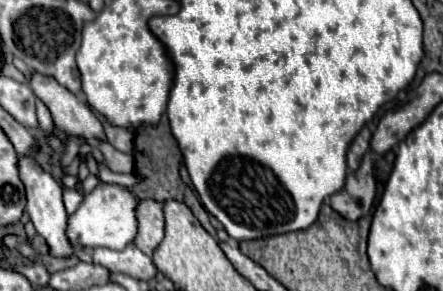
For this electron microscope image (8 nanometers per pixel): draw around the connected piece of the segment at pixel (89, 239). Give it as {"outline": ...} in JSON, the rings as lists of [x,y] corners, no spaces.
{"outline":[[[99,182],[97,188],[85,196],[77,212],[69,216],[69,240],[87,248],[105,246],[113,250],[123,250],[137,236],[137,202],[139,198],[133,198],[133,192],[127,186]]]}

